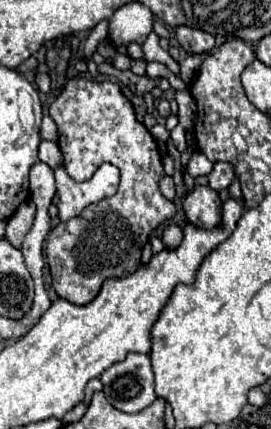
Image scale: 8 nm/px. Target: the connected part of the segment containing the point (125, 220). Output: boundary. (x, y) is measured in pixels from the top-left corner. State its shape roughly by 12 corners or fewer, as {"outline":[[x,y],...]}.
{"outline":[[67,80],[63,166],[117,166],[115,196],[47,236],[57,296],[89,304],[139,268],[177,210],[157,142],[119,84]]}

